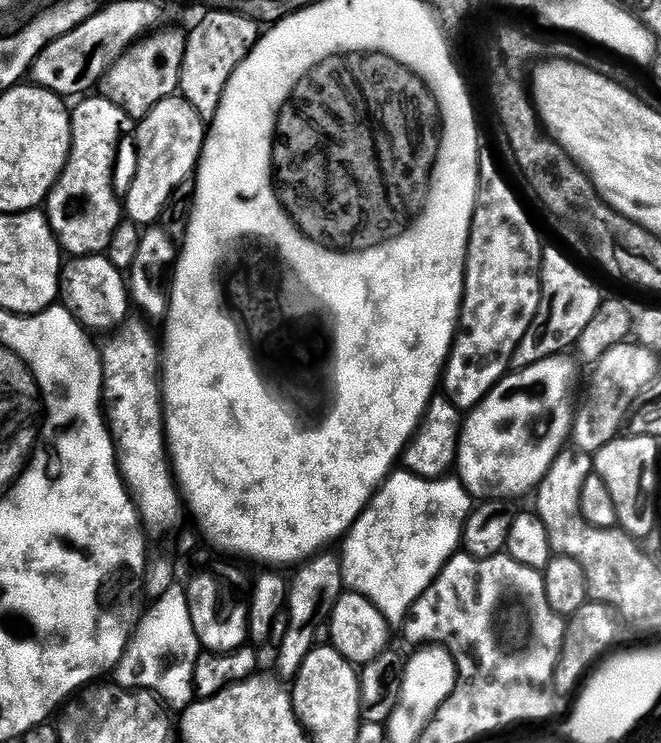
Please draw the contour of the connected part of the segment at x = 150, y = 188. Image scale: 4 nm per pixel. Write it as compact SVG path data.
M177 94L158 102L135 128L136 173L128 188L128 200L126 196L126 216L137 226L152 226L165 215L174 190L195 173L204 149L206 122L190 102Z

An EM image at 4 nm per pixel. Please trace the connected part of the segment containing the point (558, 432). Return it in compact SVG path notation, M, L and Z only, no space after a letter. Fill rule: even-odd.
M551 356L529 368L509 371L492 387L484 403L467 413L456 463L458 479L469 496L481 496L484 502L512 502L508 500L535 493L540 487L573 431L574 408L568 403L577 361L570 357Z

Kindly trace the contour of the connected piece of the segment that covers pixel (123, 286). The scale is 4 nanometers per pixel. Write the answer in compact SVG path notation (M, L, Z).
M107 255L77 256L69 259L60 273L60 296L73 316L89 330L115 330L129 317L130 284L125 273L108 260Z

